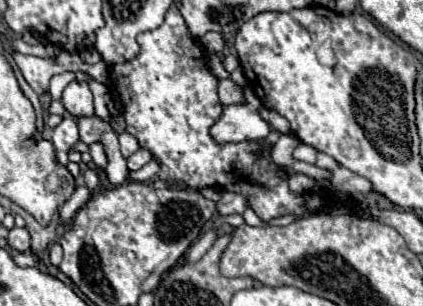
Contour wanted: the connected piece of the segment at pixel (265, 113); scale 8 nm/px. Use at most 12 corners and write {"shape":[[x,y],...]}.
{"shape":[[262,108],[262,118],[278,132],[290,132],[290,122],[278,112]]}

